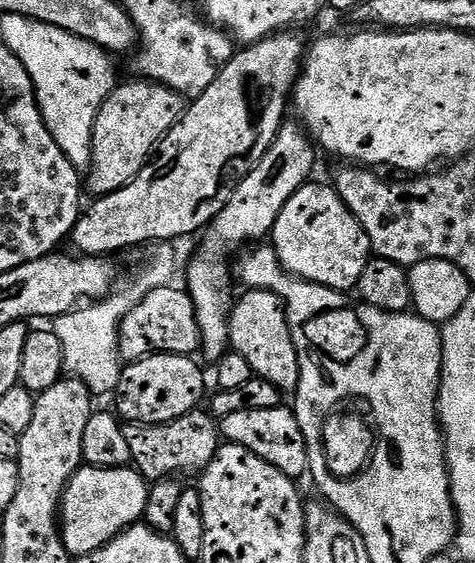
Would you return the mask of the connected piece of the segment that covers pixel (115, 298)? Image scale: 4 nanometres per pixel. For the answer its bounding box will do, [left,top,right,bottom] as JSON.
[51,247,173,398]

